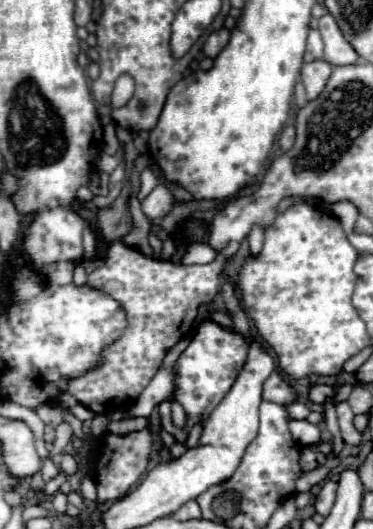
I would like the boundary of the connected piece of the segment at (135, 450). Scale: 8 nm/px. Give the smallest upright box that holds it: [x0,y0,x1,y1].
[96,430,154,502]

